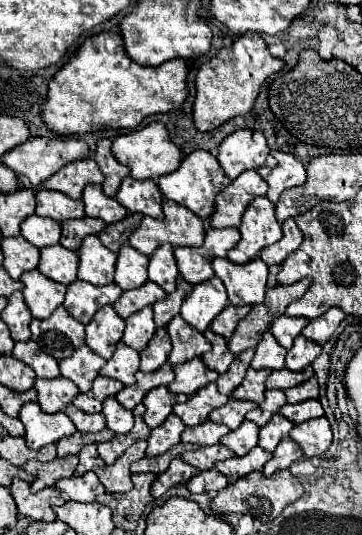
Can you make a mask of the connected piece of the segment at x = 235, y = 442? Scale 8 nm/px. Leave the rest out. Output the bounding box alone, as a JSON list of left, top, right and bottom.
[221,420,259,456]

